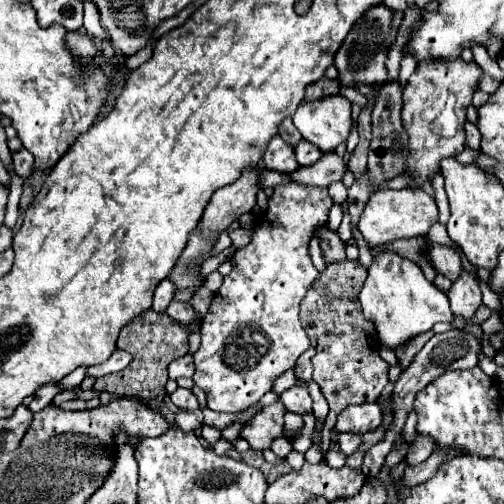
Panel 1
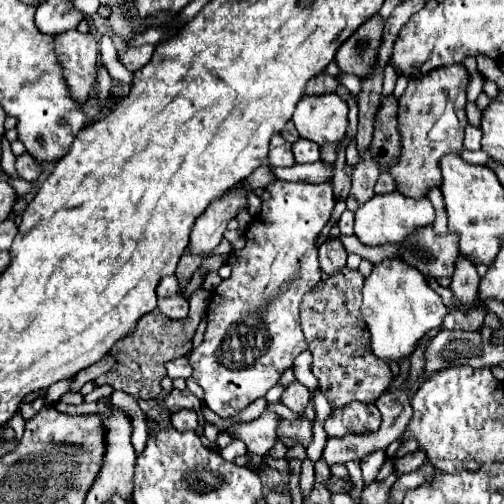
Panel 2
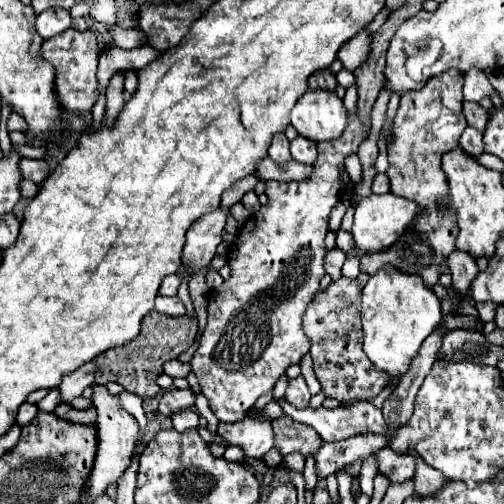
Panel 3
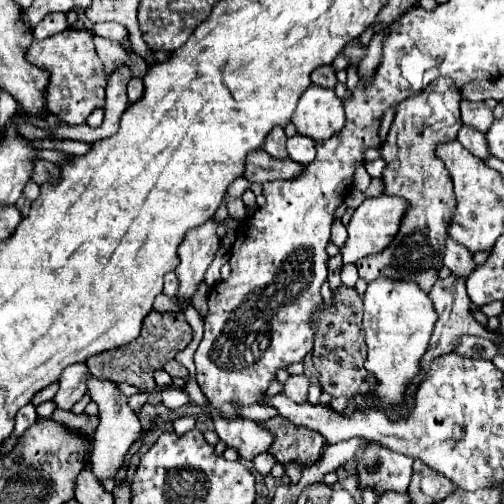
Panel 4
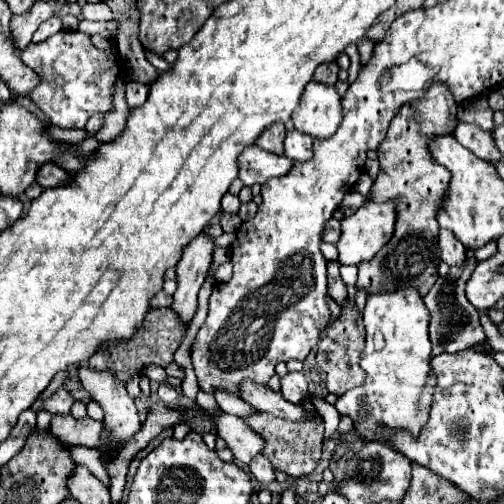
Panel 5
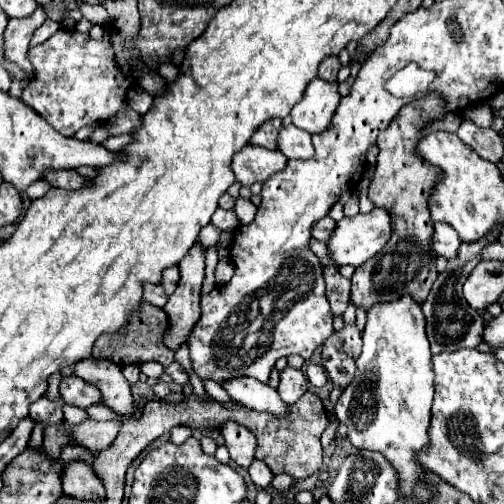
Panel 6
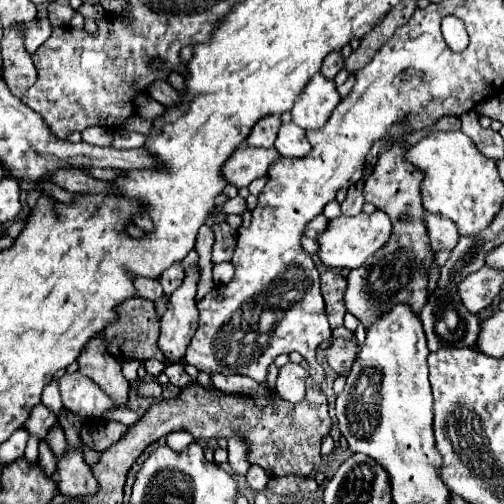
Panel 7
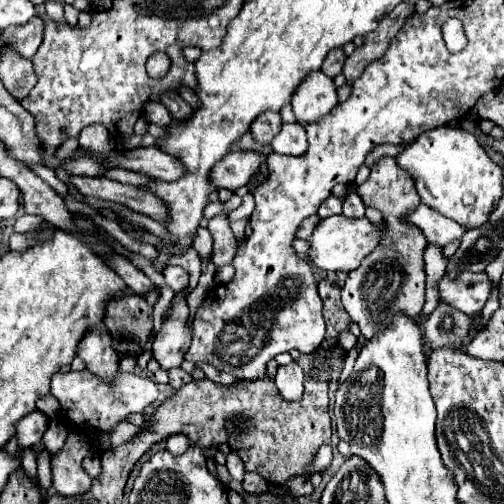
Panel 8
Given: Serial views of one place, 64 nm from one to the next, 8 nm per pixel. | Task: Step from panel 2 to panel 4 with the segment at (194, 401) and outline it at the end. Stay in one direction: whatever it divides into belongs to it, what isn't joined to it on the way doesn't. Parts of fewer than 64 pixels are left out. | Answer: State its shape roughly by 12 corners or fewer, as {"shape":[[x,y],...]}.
{"shape":[[162,388],[162,404],[170,410],[188,404],[188,394]]}

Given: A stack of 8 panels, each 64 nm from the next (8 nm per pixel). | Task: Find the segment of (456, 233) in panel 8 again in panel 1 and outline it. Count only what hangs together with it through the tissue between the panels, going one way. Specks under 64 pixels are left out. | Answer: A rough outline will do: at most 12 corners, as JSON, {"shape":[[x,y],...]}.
{"shape":[[464,268],[448,290],[452,314],[470,320],[482,304],[476,276]]}

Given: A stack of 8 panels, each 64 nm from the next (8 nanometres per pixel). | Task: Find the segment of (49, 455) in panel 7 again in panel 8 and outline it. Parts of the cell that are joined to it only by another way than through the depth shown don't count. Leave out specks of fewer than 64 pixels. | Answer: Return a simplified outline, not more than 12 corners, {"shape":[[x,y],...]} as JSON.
{"shape":[[50,454],[38,456],[38,484],[42,490],[52,486]]}

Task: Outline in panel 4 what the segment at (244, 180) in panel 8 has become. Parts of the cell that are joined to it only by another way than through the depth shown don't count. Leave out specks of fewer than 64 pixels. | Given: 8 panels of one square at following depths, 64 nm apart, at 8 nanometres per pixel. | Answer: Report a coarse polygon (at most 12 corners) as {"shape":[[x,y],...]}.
{"shape":[[252,152],[244,170],[250,182],[292,180],[302,164]]}

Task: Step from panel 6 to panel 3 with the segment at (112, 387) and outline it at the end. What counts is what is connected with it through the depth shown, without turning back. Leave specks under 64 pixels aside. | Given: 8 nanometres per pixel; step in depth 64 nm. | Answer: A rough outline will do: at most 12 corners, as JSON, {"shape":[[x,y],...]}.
{"shape":[[96,384],[96,464],[90,496],[126,472],[138,422],[118,396]]}

